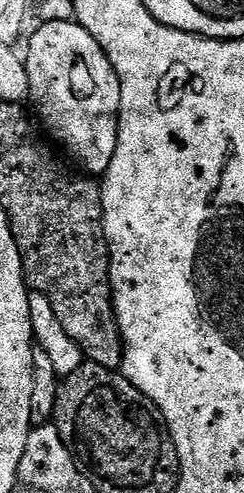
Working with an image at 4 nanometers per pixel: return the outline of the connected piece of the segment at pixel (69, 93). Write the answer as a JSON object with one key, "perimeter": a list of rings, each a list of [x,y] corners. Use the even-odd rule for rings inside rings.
{"perimeter":[[[74,20],[64,22],[42,22],[35,30],[30,45],[24,49],[24,59],[28,74],[28,97],[42,124],[87,168],[85,171],[105,174],[112,162],[112,154],[116,154],[118,145],[118,111],[120,110],[120,82],[112,62],[104,54],[104,50]]]}

